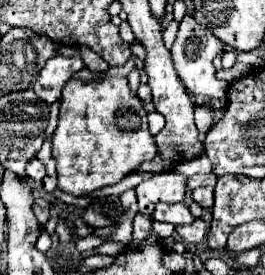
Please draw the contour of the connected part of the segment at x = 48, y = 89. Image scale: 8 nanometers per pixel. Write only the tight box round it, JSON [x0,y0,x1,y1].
[32,55,84,105]

